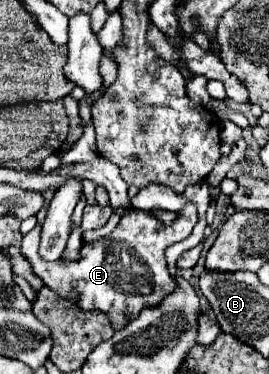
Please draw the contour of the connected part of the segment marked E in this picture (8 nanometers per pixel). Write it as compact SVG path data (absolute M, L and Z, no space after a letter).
M192 201L186 203L182 211L176 213L174 223L170 225L160 223L148 211L132 207L120 219L112 235L106 235L98 241L84 243L80 249L82 257L76 261L68 261L68 259L58 259L52 263L42 261L38 253L40 225L36 225L30 233L23 236L21 253L30 259L30 263L34 263L34 273L48 287L58 291L58 295L70 297L74 291L76 307L80 307L82 311L94 311L94 309L104 311L110 317L112 327L120 331L126 323L138 317L138 311L142 307L160 303L170 291L174 291L176 281L170 277L164 251L170 245L190 237L196 223L198 223L198 211Z

